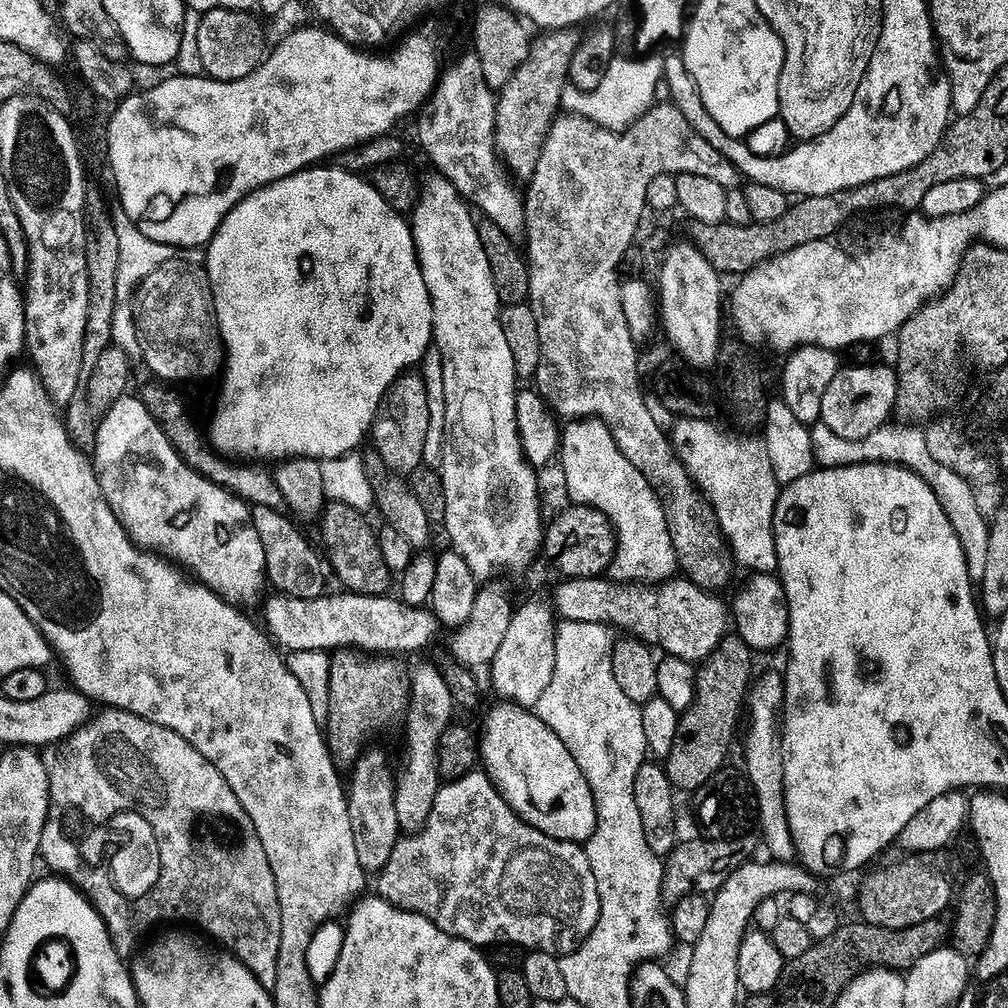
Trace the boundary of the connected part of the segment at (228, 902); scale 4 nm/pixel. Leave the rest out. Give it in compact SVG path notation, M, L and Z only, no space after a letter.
M117 708L97 711L55 752L56 756L49 755L46 760L50 800L48 821L40 835L42 858L76 860L78 850L82 850L88 862L96 862L90 860L90 856L96 856L94 852L100 848L98 837L107 833L104 831L123 816L137 816L152 831L152 846L158 846L156 881L150 884L146 894L138 898L126 896L130 920L124 934L116 932L112 940L118 955L131 957L137 951L136 943L163 920L189 920L205 928L217 940L213 940L217 945L241 960L256 975L262 987L275 989L278 950L282 946L282 910L278 906L274 870L270 870L270 858L266 858L266 850L262 850L262 838L258 838L250 814L246 814L242 802L238 802L234 790L230 790L220 771L202 758L186 738L174 734L174 730L166 730L166 726L146 722L146 718L138 718Z

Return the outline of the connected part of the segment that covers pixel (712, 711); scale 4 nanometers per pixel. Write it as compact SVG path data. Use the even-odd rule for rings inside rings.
M729 634L699 665L694 700L681 715L678 734L674 738L674 748L670 750L666 761L666 771L673 789L681 793L682 791L699 793L727 765L724 763L728 760L728 751L732 748L732 739L735 738L736 727L740 724L740 711L745 711L746 697L754 680L752 659L754 653L746 646L746 642L735 634Z

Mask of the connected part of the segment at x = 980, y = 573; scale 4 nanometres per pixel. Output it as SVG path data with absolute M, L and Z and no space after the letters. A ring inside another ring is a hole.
M888 424L881 429L880 439L882 438L882 456L883 463L895 463L911 469L918 473L927 485L933 490L939 504L946 510L946 516L954 526L955 533L958 534L958 540L962 544L963 553L967 558L967 572L970 574L970 580L973 584L980 584L984 580L985 569L987 567L988 540L990 536L989 523L980 514L978 505L974 499L972 488L956 472L952 471L943 463L936 462L933 455L928 453L926 444L926 431L921 427L904 428Z

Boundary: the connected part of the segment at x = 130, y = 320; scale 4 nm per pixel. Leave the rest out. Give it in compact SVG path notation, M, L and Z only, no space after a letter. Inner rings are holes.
M116 206L112 208L112 221L116 223L118 238L121 245L121 256L118 265L117 291L118 302L114 306L114 320L112 330L112 342L122 354L131 362L141 359L140 347L138 346L138 330L134 326L134 314L132 313L132 298L135 295L137 286L142 283L158 268L172 260L190 261L195 263L198 256L195 249L181 249L170 247L168 244L156 243L152 239L146 238L128 219L126 210Z

